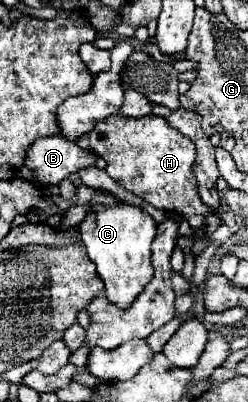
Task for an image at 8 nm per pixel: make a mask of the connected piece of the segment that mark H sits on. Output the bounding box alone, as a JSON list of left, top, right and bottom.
[89,114,223,232]

